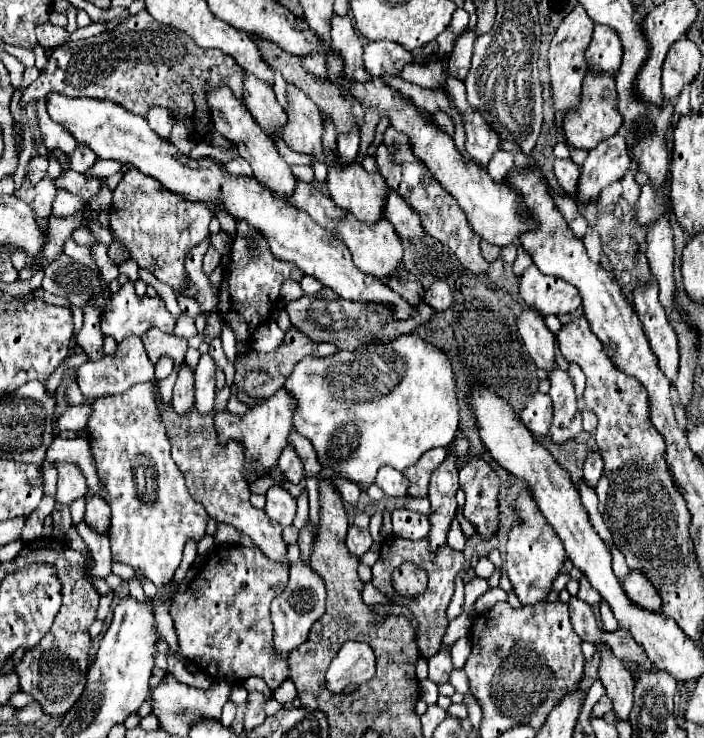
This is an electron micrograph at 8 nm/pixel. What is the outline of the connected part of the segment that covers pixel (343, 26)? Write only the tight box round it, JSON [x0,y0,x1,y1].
[332,17,370,83]

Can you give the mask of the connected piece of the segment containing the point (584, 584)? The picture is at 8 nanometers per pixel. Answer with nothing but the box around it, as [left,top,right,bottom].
[576,577,602,605]

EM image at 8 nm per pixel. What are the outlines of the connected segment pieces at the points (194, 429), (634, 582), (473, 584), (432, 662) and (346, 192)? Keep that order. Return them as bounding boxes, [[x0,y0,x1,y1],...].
[[154,379,288,563],[622,569,662,611],[464,577,490,619],[428,649,454,683],[322,119,388,221]]

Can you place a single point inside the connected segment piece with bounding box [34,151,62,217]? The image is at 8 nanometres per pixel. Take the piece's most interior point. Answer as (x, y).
(44, 192)

